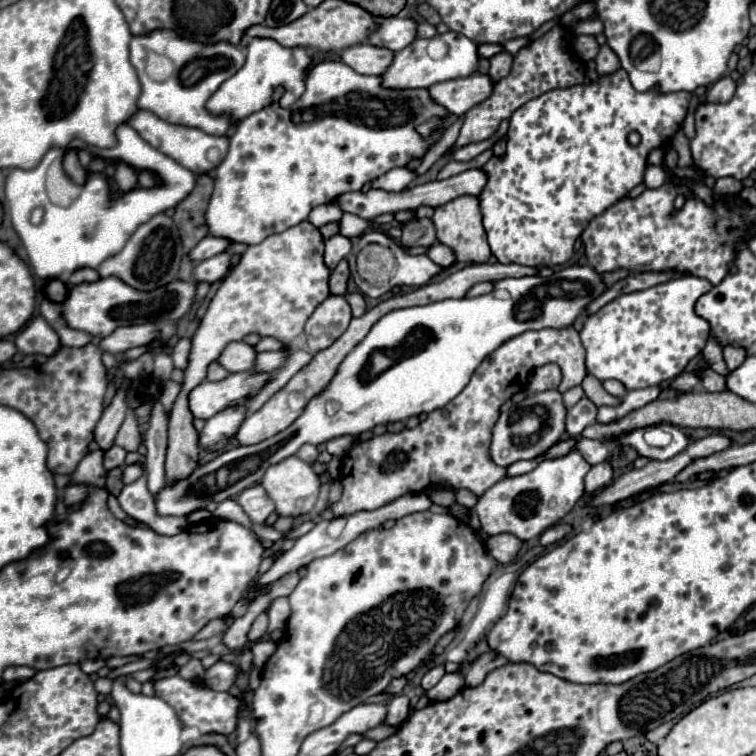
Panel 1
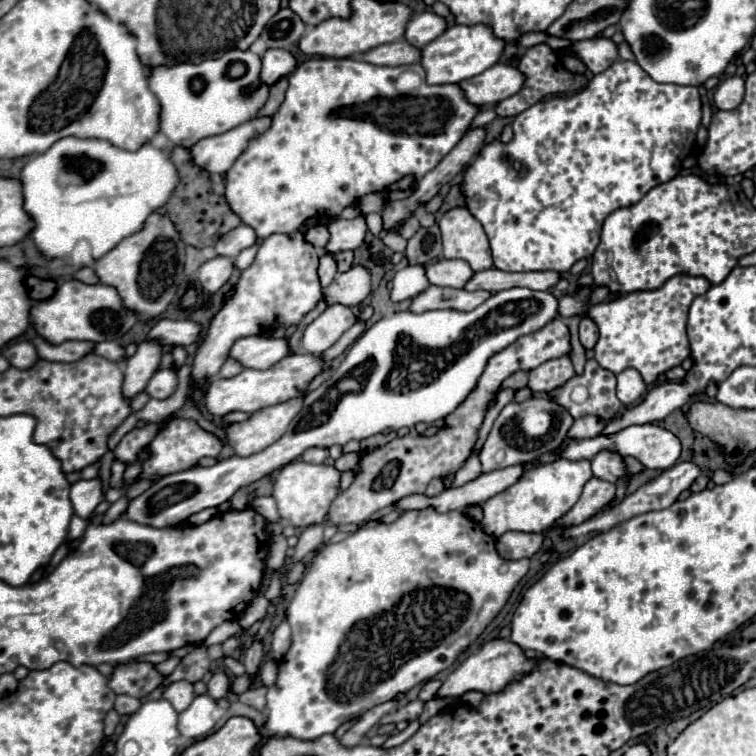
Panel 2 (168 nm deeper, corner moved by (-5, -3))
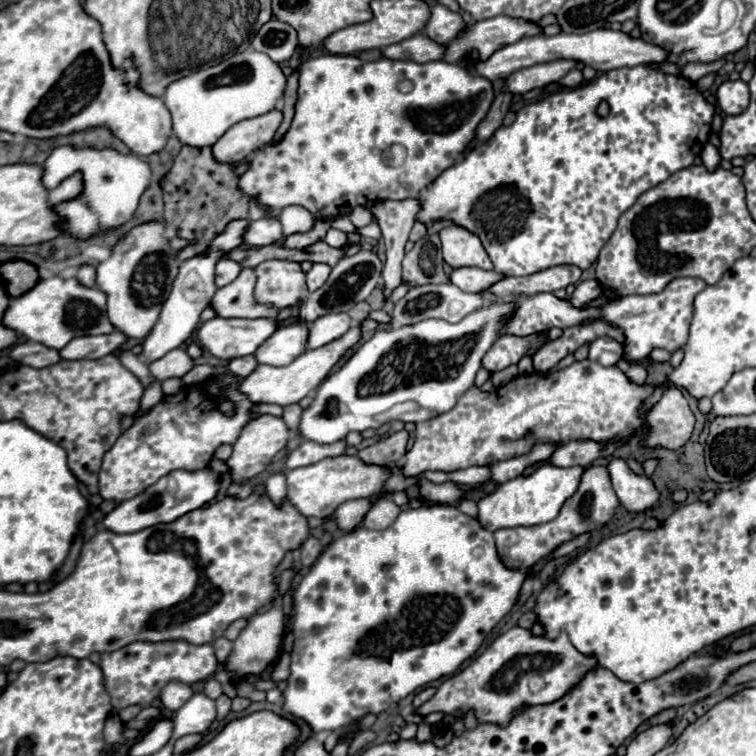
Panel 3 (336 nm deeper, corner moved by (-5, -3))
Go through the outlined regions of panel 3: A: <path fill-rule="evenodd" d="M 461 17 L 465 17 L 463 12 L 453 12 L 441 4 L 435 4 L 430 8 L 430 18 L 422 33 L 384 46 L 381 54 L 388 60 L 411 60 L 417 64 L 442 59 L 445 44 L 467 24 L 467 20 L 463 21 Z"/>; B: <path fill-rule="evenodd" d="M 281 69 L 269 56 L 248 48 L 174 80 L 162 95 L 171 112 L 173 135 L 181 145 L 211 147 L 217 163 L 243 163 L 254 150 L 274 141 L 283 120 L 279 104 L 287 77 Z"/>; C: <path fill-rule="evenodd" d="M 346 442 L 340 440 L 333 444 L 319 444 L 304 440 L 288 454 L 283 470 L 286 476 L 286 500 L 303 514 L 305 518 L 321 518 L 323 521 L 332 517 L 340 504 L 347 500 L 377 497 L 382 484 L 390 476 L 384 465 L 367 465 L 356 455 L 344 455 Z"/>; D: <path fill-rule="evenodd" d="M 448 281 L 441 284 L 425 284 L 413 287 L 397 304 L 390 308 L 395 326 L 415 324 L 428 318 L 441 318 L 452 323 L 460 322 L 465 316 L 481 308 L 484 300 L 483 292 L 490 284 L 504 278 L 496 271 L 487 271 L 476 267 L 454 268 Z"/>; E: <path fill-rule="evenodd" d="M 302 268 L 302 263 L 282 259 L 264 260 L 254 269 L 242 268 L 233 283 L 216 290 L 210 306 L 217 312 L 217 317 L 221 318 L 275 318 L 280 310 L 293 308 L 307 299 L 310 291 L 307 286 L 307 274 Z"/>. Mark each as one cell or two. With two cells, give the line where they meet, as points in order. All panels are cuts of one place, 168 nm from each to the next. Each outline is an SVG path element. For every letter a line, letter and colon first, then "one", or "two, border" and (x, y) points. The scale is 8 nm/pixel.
A: two, border (422, 33), (433, 40), (444, 45)
B: two, border (278, 108), (276, 107), (255, 117), (248, 117), (237, 121), (211, 147)
C: two, border (343, 455), (327, 456), (307, 465), (285, 469)
D: two, border (448, 281), (463, 291), (478, 291), (481, 293)
E: two, border (254, 269), (255, 285), (253, 298), (263, 306), (276, 307), (279, 310)

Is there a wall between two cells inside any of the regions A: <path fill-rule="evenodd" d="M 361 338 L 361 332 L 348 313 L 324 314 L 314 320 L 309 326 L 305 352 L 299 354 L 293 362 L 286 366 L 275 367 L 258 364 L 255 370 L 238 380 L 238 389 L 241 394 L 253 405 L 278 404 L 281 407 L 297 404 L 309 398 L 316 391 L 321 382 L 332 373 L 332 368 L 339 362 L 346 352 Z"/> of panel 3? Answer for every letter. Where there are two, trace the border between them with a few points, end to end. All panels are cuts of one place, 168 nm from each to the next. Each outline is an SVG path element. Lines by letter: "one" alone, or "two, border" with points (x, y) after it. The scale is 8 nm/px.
A: two, border (354, 325), (339, 337), (319, 347), (308, 349)

